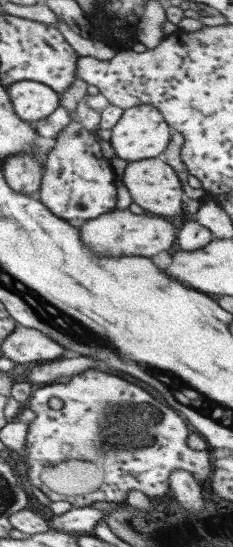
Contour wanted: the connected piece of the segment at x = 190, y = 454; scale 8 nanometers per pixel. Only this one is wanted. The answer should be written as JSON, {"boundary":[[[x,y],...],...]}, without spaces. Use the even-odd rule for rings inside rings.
{"boundary":[[[95,368],[88,369],[83,373],[78,373],[72,375],[71,381],[69,383],[49,383],[45,387],[37,389],[33,392],[22,407],[31,409],[35,413],[36,417],[28,424],[27,437],[25,442],[24,451],[26,454],[22,457],[23,463],[27,465],[26,476],[30,480],[30,483],[35,485],[37,489],[40,489],[53,501],[68,501],[77,508],[80,506],[91,506],[95,505],[95,502],[106,501],[119,503],[126,501],[128,493],[136,489],[141,491],[149,497],[165,497],[167,493],[170,492],[169,476],[172,471],[176,469],[184,469],[193,475],[193,477],[200,483],[200,485],[207,490],[209,487],[209,479],[211,475],[211,461],[209,461],[209,451],[202,450],[198,451],[187,446],[187,436],[192,431],[191,426],[178,412],[167,405],[163,405],[161,401],[155,399],[151,396],[145,389],[141,389],[129,381],[125,381],[114,374],[108,374],[106,372],[101,372]],[[57,397],[63,401],[63,407],[61,409],[52,409],[49,406],[49,401]]]}

